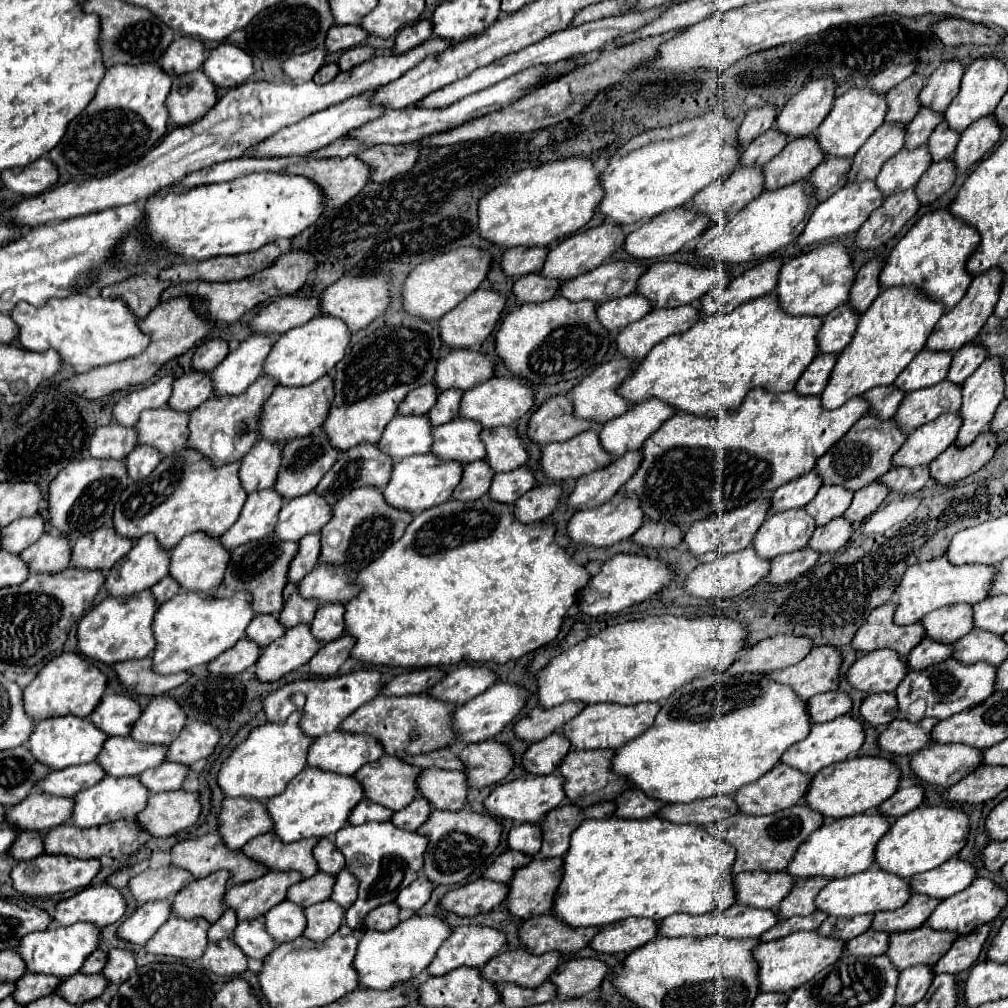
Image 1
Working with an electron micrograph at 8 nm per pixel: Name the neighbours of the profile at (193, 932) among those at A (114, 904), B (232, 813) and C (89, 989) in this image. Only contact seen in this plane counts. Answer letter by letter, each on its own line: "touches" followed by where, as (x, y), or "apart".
A: apart
B: apart
C: apart

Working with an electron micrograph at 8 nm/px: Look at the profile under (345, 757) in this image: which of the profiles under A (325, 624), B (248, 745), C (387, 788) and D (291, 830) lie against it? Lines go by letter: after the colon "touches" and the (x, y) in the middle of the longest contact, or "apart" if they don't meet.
A: apart
B: touches (307, 752)
C: touches (367, 763)
D: touches (329, 771)

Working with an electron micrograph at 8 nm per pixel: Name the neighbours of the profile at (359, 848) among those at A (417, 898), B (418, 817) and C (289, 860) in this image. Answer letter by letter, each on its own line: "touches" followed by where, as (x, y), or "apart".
A: touches (406, 887)
B: touches (401, 828)
C: apart

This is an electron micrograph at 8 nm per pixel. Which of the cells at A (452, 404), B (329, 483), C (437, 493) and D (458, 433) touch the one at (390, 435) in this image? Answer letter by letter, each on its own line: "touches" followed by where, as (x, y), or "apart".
A: touches (429, 420)
B: touches (384, 453)
C: touches (411, 456)
D: touches (432, 439)

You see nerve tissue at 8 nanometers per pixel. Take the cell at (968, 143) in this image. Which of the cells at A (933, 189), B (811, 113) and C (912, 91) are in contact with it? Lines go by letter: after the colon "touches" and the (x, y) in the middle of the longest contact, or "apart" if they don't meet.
A: touches (953, 164)
B: apart
C: apart

